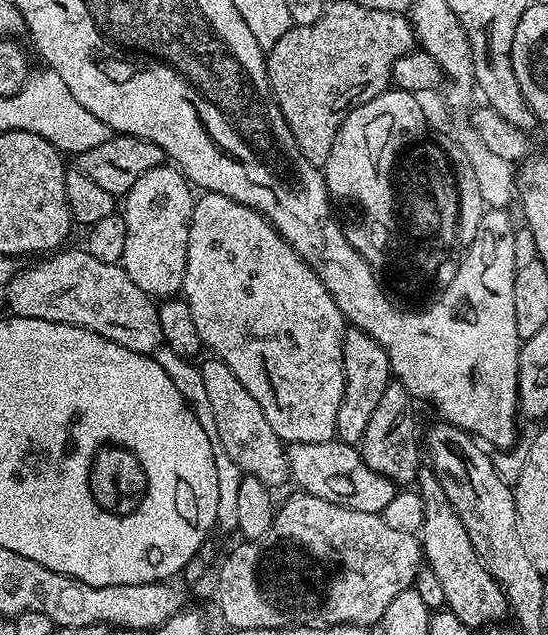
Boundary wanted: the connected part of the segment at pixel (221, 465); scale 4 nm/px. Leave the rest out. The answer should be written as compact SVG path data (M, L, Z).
M163 344L155 350L155 360L161 369L165 370L165 373L169 374L169 379L176 386L179 393L188 405L191 407L191 411L194 416L197 417L197 421L201 424L201 429L205 432L205 437L209 437L209 443L212 446L212 452L214 455L214 465L217 470L217 491L218 491L218 507L217 515L218 528L222 531L234 532L238 526L237 521L237 508L238 508L238 489L240 488L240 481L242 479L242 471L239 466L235 465L229 458L229 453L225 452L225 447L221 443L221 437L217 432L217 421L214 420L213 409L211 408L209 396L206 393L205 381L201 378L199 367L191 362L186 356L174 353L173 349L169 349L166 344Z

